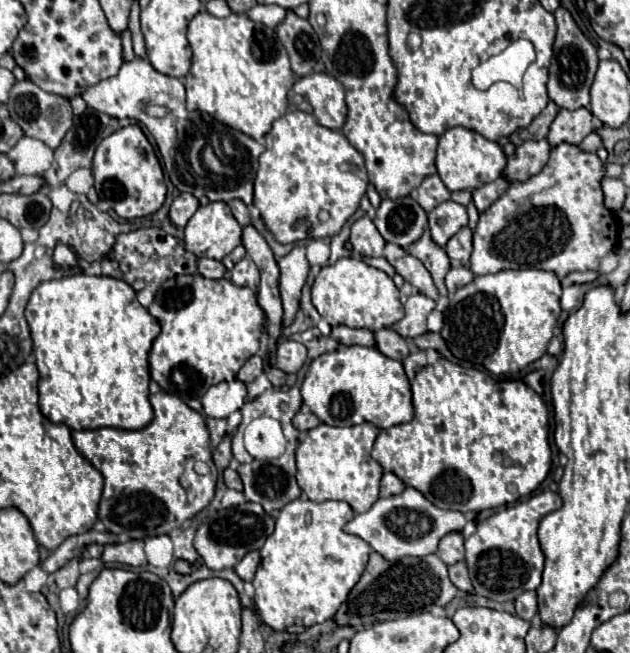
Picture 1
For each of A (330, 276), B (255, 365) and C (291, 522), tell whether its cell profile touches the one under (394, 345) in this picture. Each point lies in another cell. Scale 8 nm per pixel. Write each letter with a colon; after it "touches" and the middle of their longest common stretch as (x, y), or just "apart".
A: touches (381, 327)
B: apart
C: apart

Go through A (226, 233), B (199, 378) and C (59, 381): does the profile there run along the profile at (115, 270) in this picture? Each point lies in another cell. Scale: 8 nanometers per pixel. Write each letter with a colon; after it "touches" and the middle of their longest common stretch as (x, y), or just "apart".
A: touches (188, 249)
B: touches (173, 277)
C: touches (121, 279)

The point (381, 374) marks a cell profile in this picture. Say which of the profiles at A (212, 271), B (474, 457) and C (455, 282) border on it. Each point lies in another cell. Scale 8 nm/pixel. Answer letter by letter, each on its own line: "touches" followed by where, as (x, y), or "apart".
A: apart
B: touches (412, 407)
C: apart

